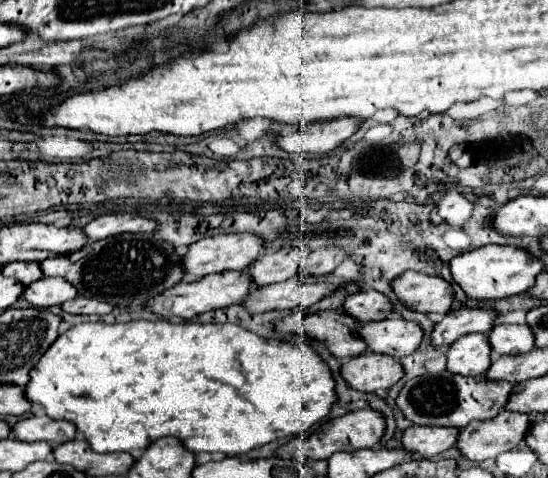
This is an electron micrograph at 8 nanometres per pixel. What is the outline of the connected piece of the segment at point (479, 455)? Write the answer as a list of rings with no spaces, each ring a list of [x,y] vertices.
[[[502,410],[496,418],[484,422],[472,422],[468,428],[460,430],[456,448],[460,454],[472,462],[482,462],[486,458],[496,458],[508,452],[524,440],[528,432],[530,416],[518,412]]]

